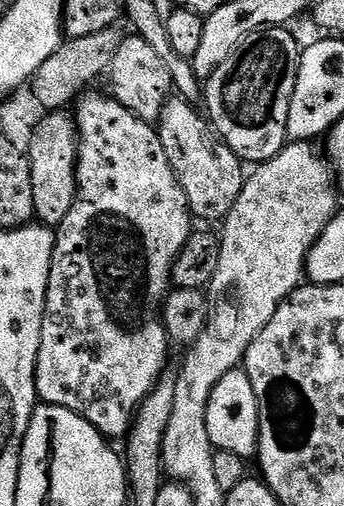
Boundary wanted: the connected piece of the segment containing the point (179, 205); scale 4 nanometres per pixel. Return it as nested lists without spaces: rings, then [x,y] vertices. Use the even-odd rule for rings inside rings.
[[[90,91],[88,94],[82,95],[76,101],[75,119],[77,122],[77,193],[75,200],[71,206],[71,211],[67,213],[67,218],[63,218],[63,222],[55,230],[55,239],[53,242],[53,257],[51,258],[51,274],[49,275],[49,285],[47,286],[47,294],[45,295],[45,313],[43,314],[43,334],[39,342],[39,358],[37,359],[37,399],[41,404],[50,404],[51,406],[59,406],[71,410],[75,414],[79,414],[87,422],[91,422],[91,426],[95,426],[95,430],[99,430],[102,436],[106,438],[124,438],[129,434],[129,427],[133,424],[133,417],[137,414],[137,409],[141,407],[141,403],[147,398],[147,394],[161,379],[163,373],[166,371],[165,359],[169,356],[169,348],[171,349],[171,341],[169,338],[169,329],[165,327],[165,323],[161,321],[161,305],[165,302],[165,297],[171,291],[171,269],[173,261],[176,260],[177,255],[183,250],[183,246],[187,242],[191,231],[191,213],[189,211],[189,203],[183,194],[183,190],[179,186],[179,182],[175,178],[175,170],[171,170],[171,162],[167,162],[167,154],[163,154],[163,142],[159,138],[156,127],[148,120],[141,120],[135,114],[131,114],[131,110],[127,110],[117,100],[113,99],[112,95],[105,94],[100,96],[99,93]]]

